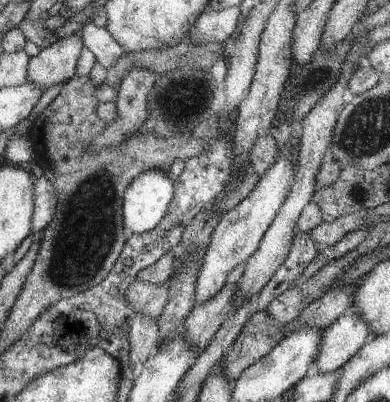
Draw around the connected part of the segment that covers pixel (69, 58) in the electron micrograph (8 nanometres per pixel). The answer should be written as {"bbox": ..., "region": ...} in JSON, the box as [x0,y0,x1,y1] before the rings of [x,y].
{"bbox":[27,34,84,91],"region":[[[74,34],[42,49],[29,60],[27,82],[45,91],[69,81],[77,74],[77,62],[84,47],[83,40]]]}

